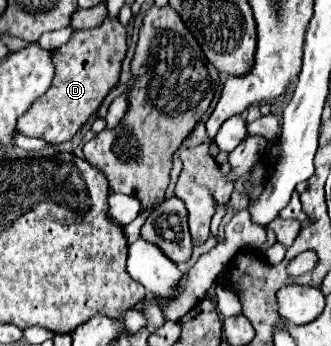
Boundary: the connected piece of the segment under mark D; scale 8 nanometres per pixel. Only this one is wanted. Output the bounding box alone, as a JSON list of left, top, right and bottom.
[16,16,126,144]

